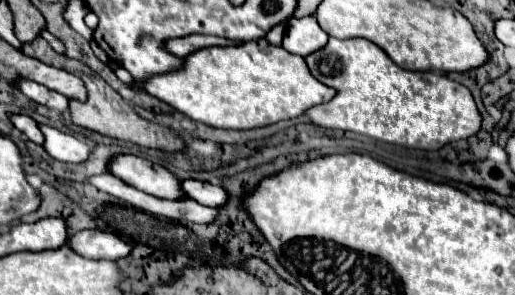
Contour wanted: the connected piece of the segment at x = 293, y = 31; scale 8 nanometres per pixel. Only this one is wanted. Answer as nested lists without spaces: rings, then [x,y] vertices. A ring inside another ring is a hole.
[[[302,17],[302,19],[290,19],[286,25],[286,35],[282,47],[296,55],[310,55],[318,49],[322,49],[328,43],[328,35],[318,27],[314,17]]]

